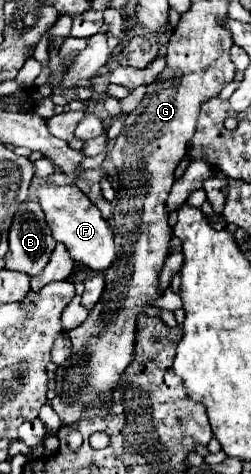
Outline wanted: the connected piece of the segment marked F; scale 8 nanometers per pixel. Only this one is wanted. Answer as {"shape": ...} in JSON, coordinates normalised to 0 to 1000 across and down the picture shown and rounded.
{"shape":[[[303,388],[175,392],[151,405],[151,426],[183,451],[183,468],[207,485],[207,498],[223,502],[223,511],[271,523],[295,553],[319,553],[390,578],[430,570],[430,561],[462,553],[470,532],[438,473],[406,460],[398,443],[351,422],[351,414]]]}

